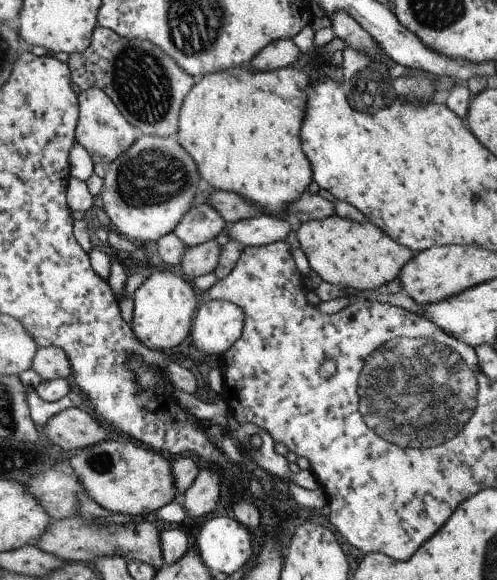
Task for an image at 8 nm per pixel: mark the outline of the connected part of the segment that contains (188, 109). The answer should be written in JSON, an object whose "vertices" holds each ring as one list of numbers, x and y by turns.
{"vertices":[[238,66,232,68,232,70,224,70,224,72,216,72,216,74,208,74,204,76,198,84,194,84,194,87,188,92,186,98,184,98,181,110,179,111,178,118,178,142,180,146,192,156,192,161,196,162,198,170,200,170,200,176,210,182,212,188,228,188,230,192,236,192,238,196,244,196,244,200,248,200,250,204,262,208,266,215,274,216,274,218,285,218,286,206,290,202,298,200,302,195,306,193,306,189,313,182,312,166,308,164,308,160,304,158,304,152,300,150,300,138,298,138,298,132,300,132,300,124,302,124,302,114,306,112,306,104,308,102,308,92,304,94,304,88,310,88,310,78,307,74,292,67,284,67,278,70,271,70,270,72,254,72,250,70,251,66]]}

